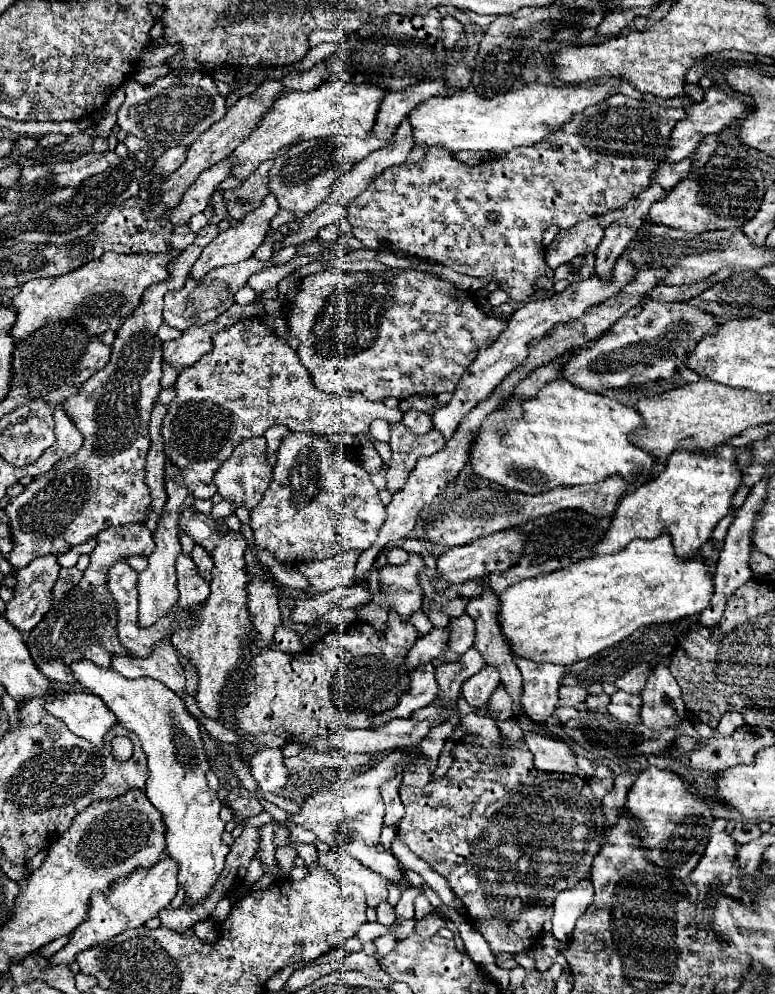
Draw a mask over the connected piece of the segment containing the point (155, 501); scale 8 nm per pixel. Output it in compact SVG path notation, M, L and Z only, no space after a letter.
M155 406L151 414L151 424L149 424L151 448L145 464L145 484L151 490L151 508L157 516L165 506L165 452L163 452L163 438L161 438L161 424L165 412L167 412L165 406Z

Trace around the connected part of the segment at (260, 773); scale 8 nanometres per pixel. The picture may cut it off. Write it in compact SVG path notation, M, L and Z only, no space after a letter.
M263 748L251 758L251 776L265 794L283 796L283 788L289 780L289 770L283 764L281 750Z

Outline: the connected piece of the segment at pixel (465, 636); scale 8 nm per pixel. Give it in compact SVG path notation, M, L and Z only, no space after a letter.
M463 614L459 618L449 620L449 648L457 654L465 654L475 640L475 622L469 614Z

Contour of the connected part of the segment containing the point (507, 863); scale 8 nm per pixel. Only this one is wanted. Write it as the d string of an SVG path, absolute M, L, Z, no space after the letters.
M467 734L465 738L461 738L455 744L455 748L451 750L451 756L453 756L453 764L445 772L443 778L431 780L425 788L413 788L413 786L401 786L399 788L399 796L401 796L401 802L405 806L405 816L403 816L403 820L401 820L399 828L397 828L397 836L411 852L415 852L419 858L423 858L435 872L439 872L449 882L449 886L453 888L455 896L467 908L467 914L471 916L471 924L483 934L483 938L489 942L491 950L499 950L499 952L523 952L523 950L529 950L541 938L543 922L551 920L551 916L553 916L555 896L561 890L573 888L583 874L591 872L591 862L599 854L601 840L603 840L601 824L603 824L605 818L603 818L603 812L601 812L601 802L597 802L595 796L589 792L587 780L583 780L579 776L547 774L547 772L535 770L533 756L529 754L529 750L525 746L519 746L519 748L507 746L503 736L499 738L499 742L485 744L485 740L479 734Z

